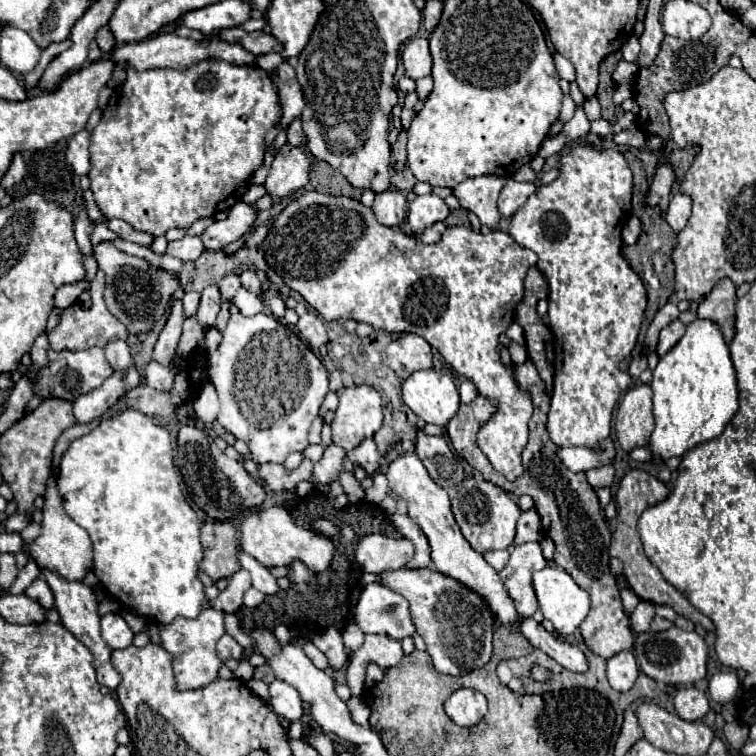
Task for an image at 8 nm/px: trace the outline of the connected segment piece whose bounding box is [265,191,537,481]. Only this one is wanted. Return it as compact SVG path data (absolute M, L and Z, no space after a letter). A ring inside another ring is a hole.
M307 191L291 201L273 221L265 237L265 259L271 269L297 291L323 319L355 319L389 333L415 333L435 347L443 359L461 375L471 379L479 395L491 399L497 412L487 419L479 433L477 445L487 455L495 471L515 481L523 475L521 453L527 445L527 423L533 415L528 392L519 389L513 369L499 361L499 335L515 321L515 307L523 299L523 279L527 269L537 263L531 249L523 249L509 233L491 231L481 235L471 227L449 227L435 245L425 245L411 235L377 223L373 211L349 197L321 195Z

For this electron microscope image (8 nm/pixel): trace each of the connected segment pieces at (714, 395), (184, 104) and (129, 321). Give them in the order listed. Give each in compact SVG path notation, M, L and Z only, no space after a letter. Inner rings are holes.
M709 319L689 323L679 343L659 359L651 389L655 429L649 447L657 457L681 457L695 445L719 437L737 413L735 369L719 325Z
M201 61L189 67L187 71L175 71L175 69L135 71L127 67L127 81L113 91L99 125L93 129L93 139L91 139L91 149L89 149L91 151L89 179L91 179L91 191L95 195L95 203L107 219L123 219L129 225L133 225L137 231L151 233L153 237L159 237L167 229L173 229L173 227L191 227L201 217L213 217L219 211L229 211L231 205L241 201L243 193L247 191L251 183L251 175L263 165L265 133L279 123L281 115L283 115L283 109L281 109L273 79L267 71L263 71L257 65L239 67L239 65L231 65L225 61Z
M101 241L93 247L93 257L105 273L105 303L107 309L125 325L129 335L143 335L153 329L169 309L169 297L179 289L179 277L171 271L155 269L145 259L119 251L113 241Z

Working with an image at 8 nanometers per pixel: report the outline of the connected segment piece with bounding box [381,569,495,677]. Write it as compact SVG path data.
M397 569L381 573L381 583L395 589L411 603L411 615L415 617L417 633L427 645L427 653L433 659L433 667L451 677L467 675L481 669L491 659L491 635L495 619L485 601L463 589L455 579L443 577L443 573L431 569Z

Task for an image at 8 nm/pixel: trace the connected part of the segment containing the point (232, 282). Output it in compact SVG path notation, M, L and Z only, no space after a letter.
M231 275L231 277L223 277L223 281L219 281L219 293L221 293L221 299L223 301L233 301L237 289L241 287L241 281L237 275Z

